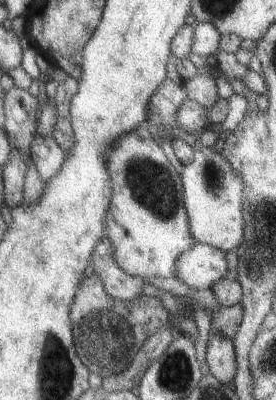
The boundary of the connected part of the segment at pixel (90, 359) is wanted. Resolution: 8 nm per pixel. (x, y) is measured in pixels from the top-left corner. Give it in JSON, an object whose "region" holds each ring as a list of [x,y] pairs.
{"region":[[[97,273],[86,277],[72,307],[73,335],[78,356],[91,373],[102,379],[123,373],[133,363],[145,342],[160,329],[171,325],[171,314],[160,298],[140,295],[133,301],[111,297]]]}

